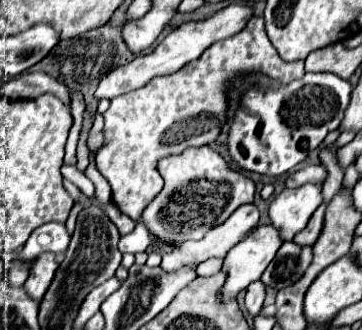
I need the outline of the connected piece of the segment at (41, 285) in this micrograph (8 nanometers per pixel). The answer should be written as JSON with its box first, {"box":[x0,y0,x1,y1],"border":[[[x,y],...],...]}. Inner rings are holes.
{"box":[23,253,57,303],"border":[[[43,253],[35,259],[33,267],[29,269],[29,279],[23,285],[23,289],[35,303],[41,303],[45,291],[49,289],[49,285],[53,281],[55,271],[57,271],[57,261],[55,261],[53,253]]]}

